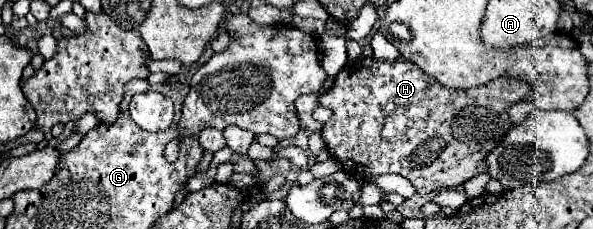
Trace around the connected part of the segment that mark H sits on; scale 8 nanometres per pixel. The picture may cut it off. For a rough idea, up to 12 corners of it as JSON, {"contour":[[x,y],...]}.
{"contour":[[359,57],[321,135],[359,183],[429,195],[487,171],[525,83],[447,89]]}

